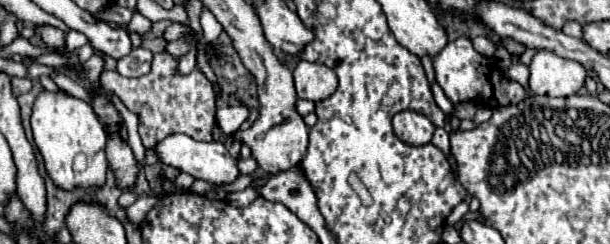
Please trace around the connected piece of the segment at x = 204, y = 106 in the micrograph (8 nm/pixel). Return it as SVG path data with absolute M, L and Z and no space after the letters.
M155 53L151 73L143 77L129 79L129 77L121 77L117 71L107 71L107 69L103 69L99 77L101 85L111 93L115 93L125 103L125 107L139 117L139 135L147 149L145 175L153 191L159 189L161 171L169 179L175 179L179 173L177 169L169 169L167 165L161 165L161 161L157 161L157 157L149 153L149 145L153 145L153 141L161 141L161 137L167 137L169 133L185 133L197 141L213 139L211 131L215 125L215 93L211 81L197 69L191 71L189 75L177 75L175 69L177 69L175 57L171 57L169 53Z

